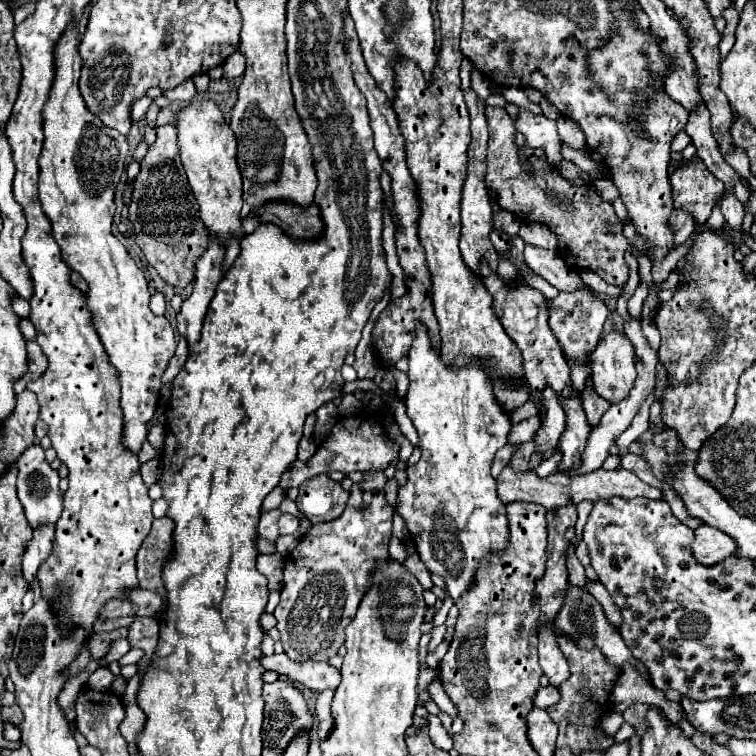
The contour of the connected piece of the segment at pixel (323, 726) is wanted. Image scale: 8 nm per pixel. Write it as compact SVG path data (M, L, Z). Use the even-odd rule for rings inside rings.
M328 690L328 692L320 692L318 700L316 700L316 716L318 716L318 736L320 736L320 740L324 740L324 736L328 736L328 732L332 732L332 714L330 714L332 696L334 696L334 690Z

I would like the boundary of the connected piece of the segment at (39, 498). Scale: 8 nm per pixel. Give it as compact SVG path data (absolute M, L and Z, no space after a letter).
M36 444L30 446L18 460L18 498L26 510L26 518L30 522L32 528L36 528L38 524L46 524L46 522L56 522L60 518L62 512L62 498L60 498L60 490L58 490L58 472L46 462L44 458L44 450Z

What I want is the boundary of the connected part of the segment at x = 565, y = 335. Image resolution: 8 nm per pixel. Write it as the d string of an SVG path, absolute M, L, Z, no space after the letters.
M578 290L578 292L560 292L558 298L550 302L550 328L556 336L556 340L562 344L562 350L566 352L566 360L572 370L572 388L580 392L586 384L588 376L588 356L596 348L604 322L608 316L608 308L600 302L598 294L594 290Z

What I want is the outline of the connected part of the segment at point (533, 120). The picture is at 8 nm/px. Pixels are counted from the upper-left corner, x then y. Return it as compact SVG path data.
M520 108L518 118L514 122L516 130L520 134L524 134L528 146L532 148L542 148L546 152L546 160L548 164L560 164L562 162L562 142L556 130L556 122L548 120L546 116L536 116L524 108Z

